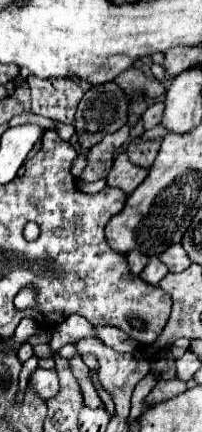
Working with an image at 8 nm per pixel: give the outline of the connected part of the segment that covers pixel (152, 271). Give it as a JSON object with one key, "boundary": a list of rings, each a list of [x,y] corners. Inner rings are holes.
{"boundary":[[[156,257],[156,259],[150,259],[150,261],[148,261],[148,265],[146,265],[146,269],[140,273],[140,277],[142,277],[144,281],[148,281],[150,285],[158,285],[160,279],[162,279],[166,273],[168,273],[168,267]]]}

